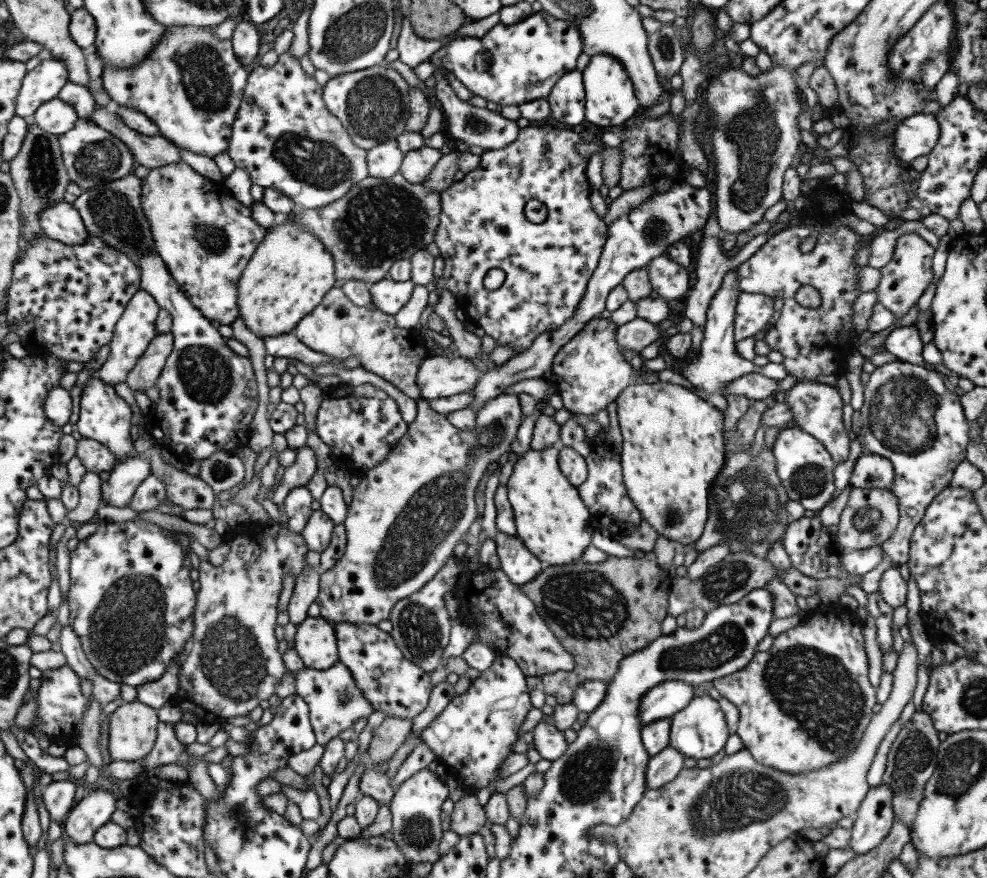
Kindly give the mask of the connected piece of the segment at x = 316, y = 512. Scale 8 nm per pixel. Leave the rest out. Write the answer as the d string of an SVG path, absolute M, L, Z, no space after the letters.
M316 506L301 530L301 537L308 550L323 552L327 548L334 528L334 522Z

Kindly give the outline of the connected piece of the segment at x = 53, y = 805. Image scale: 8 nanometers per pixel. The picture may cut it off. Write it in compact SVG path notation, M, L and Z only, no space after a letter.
M57 776L45 785L42 792L42 801L50 820L63 823L73 804L73 794L76 783L64 776Z

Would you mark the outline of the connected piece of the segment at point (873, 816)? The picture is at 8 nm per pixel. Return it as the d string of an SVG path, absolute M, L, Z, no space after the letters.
M883 783L868 787L849 829L848 847L854 856L874 849L888 833L894 819L891 797L891 790Z

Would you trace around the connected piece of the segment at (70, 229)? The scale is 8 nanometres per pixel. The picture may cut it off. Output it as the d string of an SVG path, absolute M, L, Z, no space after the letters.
M65 201L50 204L38 216L44 235L66 245L81 244L86 237L86 228L78 212Z

